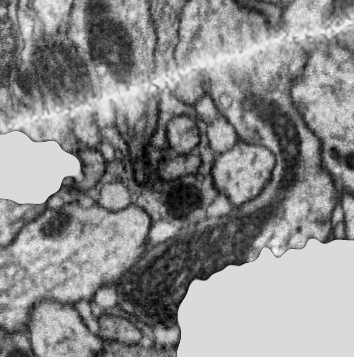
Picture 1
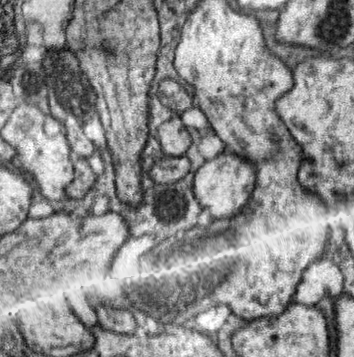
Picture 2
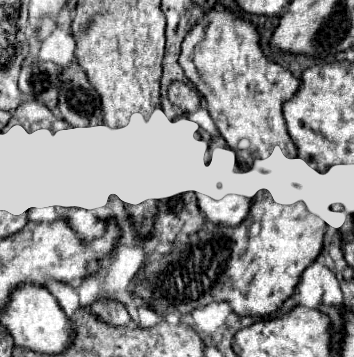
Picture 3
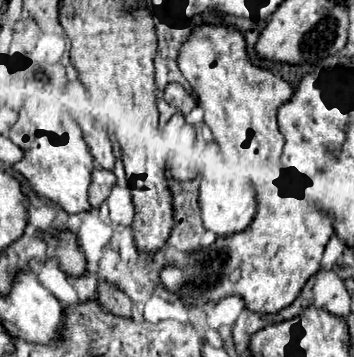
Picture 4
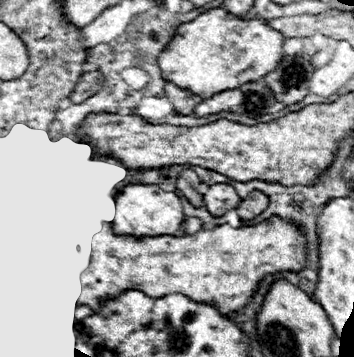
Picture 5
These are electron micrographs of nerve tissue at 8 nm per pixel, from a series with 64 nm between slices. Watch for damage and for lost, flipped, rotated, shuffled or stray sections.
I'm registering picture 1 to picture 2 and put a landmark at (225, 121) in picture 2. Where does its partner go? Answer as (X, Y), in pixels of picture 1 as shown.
(238, 117)

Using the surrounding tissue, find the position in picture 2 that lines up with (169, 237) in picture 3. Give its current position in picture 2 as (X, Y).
(164, 240)

